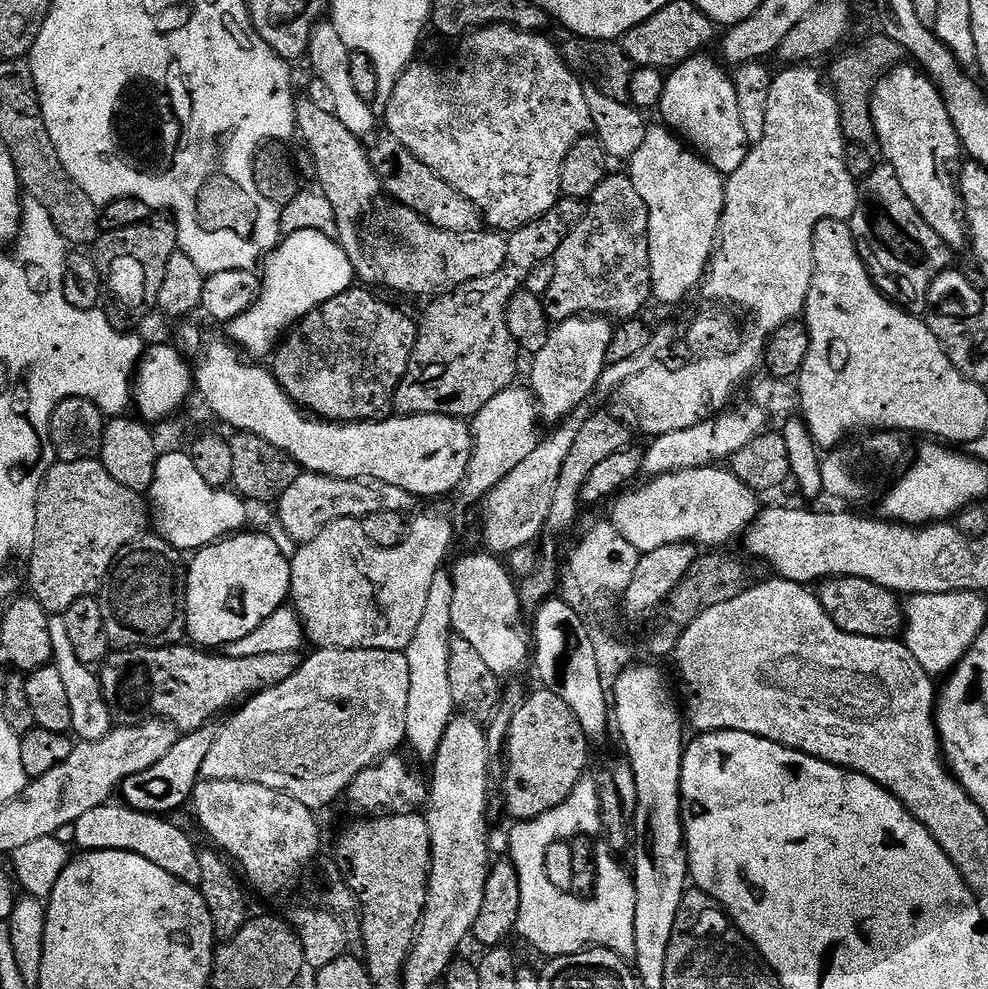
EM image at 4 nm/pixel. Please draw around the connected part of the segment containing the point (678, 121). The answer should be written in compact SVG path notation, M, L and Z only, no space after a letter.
M701 54L691 56L685 64L677 64L671 69L664 81L658 115L671 131L727 178L742 166L742 162L746 162L749 142L746 130L742 130L738 94L734 94L732 76L724 73L725 65L716 60L711 60L708 54Z

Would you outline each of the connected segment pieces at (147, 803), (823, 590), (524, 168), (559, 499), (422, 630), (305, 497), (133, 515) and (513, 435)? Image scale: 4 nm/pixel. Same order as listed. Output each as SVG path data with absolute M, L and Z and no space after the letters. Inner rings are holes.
M212 722L193 732L183 733L170 750L170 754L162 758L162 762L150 766L150 770L142 770L142 774L134 774L124 780L118 789L119 795L124 795L123 803L139 812L153 814L172 814L168 812L176 812L183 804L187 805L192 799L192 791L202 779L202 762L206 762L206 754L210 754L214 738L218 738L219 733L220 728Z
M829 578L819 585L818 597L822 610L826 610L834 626L838 626L846 634L886 640L895 637L905 627L905 609L902 607L901 597L866 578Z
M492 24L488 28L478 28L475 32L469 32L459 41L460 49L456 52L456 60L450 61L445 68L439 68L436 64L420 64L421 62L409 64L402 78L398 78L398 86L394 86L394 94L386 101L385 108L388 109L385 110L384 116L382 112L383 123L384 120L388 123L387 131L394 139L402 142L402 146L406 146L406 150L410 150L414 158L426 162L426 166L430 166L430 170L434 170L434 174L438 174L442 182L450 182L450 186L454 186L458 194L474 202L474 206L480 211L483 223L489 229L505 234L514 233L540 216L545 216L556 205L557 200L562 196L559 176L564 159L580 139L587 137L593 131L581 77L569 68L561 49L557 45L555 48L546 37L547 35L539 32L523 32L508 24Z
M593 411L589 415L582 430L578 430L578 439L575 440L573 448L570 449L570 455L562 466L562 475L558 477L558 486L554 490L554 503L550 506L548 519L548 528L551 531L564 532L575 522L576 515L582 511L580 491L586 484L586 478L590 478L590 473L596 469L598 462L610 458L610 454L618 454L633 443L633 429L629 428L618 417L607 416L604 412Z
M444 570L434 574L426 597L426 610L422 613L422 622L418 622L418 630L414 630L414 638L410 638L410 646L406 649L410 666L410 698L406 702L406 744L424 762L431 762L436 756L442 734L446 734L446 726L456 712L454 694L450 694L450 642L454 635L451 624L453 597L451 575Z
M301 471L300 477L282 494L275 505L278 522L297 542L312 540L326 526L339 520L359 520L370 514L408 514L412 507L418 504L417 497L402 490L402 486L390 486L390 482L377 480L339 480L333 476L323 476L317 472Z
M99 459L53 464L38 494L34 546L27 557L26 584L32 587L32 599L50 614L63 614L67 608L74 606L74 602L78 602L78 598L96 596L104 579L108 577L108 571L112 569L118 550L130 546L130 542L145 535L149 524L150 508L145 497L134 490L126 490L122 482L114 482Z
M513 386L502 390L502 394L494 394L476 416L471 417L470 431L472 433L472 454L468 458L468 472L464 475L462 493L468 500L479 501L487 496L489 490L518 462L522 462L532 453L542 439L541 433L536 433L538 421L538 405L527 387Z

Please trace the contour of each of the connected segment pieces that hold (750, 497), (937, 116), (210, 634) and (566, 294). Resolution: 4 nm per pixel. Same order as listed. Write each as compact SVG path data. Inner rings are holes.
M724 466L671 472L665 476L649 479L644 483L648 484L619 493L611 505L613 508L612 516L610 516L610 523L616 527L618 534L622 534L622 538L626 538L626 542L630 542L630 546L637 548L641 554L650 550L658 550L658 546L667 544L683 544L685 542L691 542L697 546L724 544L727 540L734 539L735 536L737 539L758 515L757 493L745 487L743 482Z
M908 62L901 63L877 79L876 90L872 94L872 121L876 127L878 148L884 151L883 159L892 167L894 174L898 174L898 182L902 182L902 190L906 190L906 198L910 198L918 214L926 218L926 226L930 226L930 230L934 230L934 234L938 234L938 238L942 238L949 248L959 250L963 244L965 247L970 237L958 189L956 159L962 156L960 135L954 130L939 88L919 67Z
M267 531L237 532L199 549L192 558L184 582L184 617L187 639L201 649L220 650L238 638L246 638L289 599L292 566Z
M608 174L586 201L584 219L566 234L562 246L550 263L554 266L554 283L543 296L549 321L572 320L576 316L598 316L613 321L631 320L653 299L650 274L650 246L648 245L648 207L634 190L631 175Z

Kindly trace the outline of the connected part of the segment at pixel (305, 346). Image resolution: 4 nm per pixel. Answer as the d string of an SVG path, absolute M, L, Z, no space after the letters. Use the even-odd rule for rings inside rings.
M353 286L348 291L322 302L281 339L271 357L270 371L296 407L321 420L337 424L375 422L392 408L396 387L406 374L416 345L417 321L400 308L379 300L372 292Z

